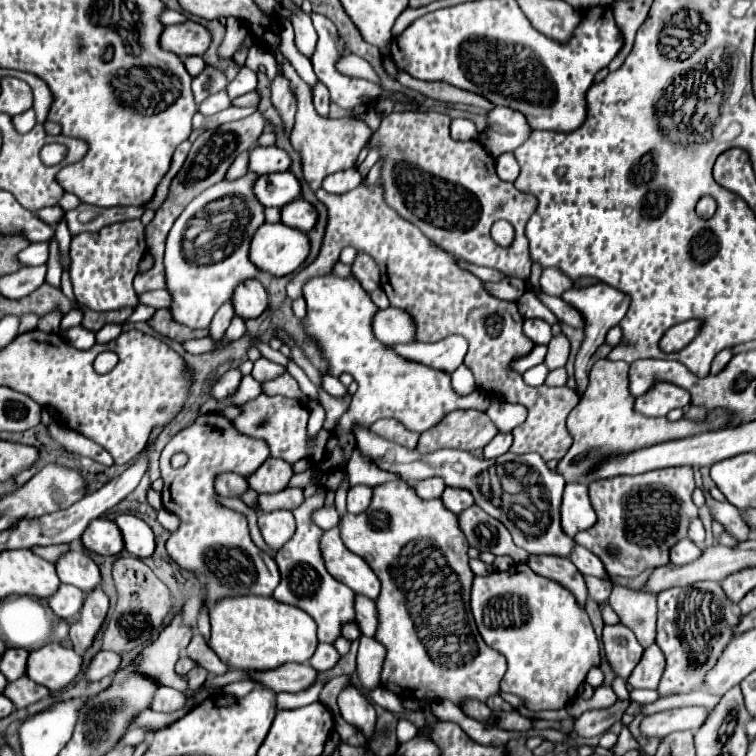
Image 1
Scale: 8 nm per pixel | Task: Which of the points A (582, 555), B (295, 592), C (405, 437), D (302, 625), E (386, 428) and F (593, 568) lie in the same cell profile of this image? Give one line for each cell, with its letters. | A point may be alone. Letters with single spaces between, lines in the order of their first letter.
A F
B
C E
D

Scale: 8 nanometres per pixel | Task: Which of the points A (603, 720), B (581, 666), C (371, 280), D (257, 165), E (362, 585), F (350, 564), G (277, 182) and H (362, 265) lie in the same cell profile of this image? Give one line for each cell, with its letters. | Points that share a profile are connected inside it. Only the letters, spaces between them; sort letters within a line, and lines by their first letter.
A
B
C H
D
E F
G

